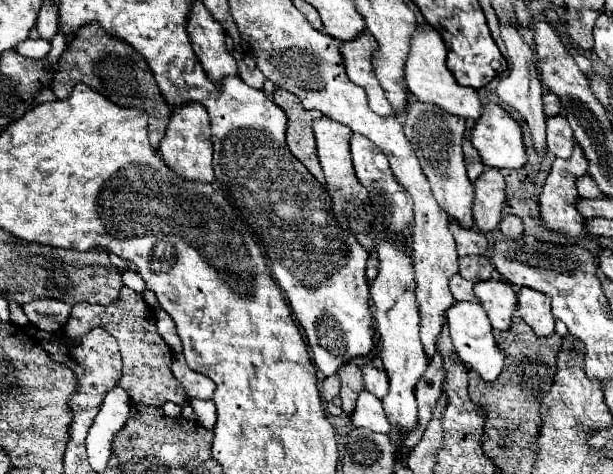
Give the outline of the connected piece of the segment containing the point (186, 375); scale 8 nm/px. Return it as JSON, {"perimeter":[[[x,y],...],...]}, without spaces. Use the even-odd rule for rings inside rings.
{"perimeter":[[[178,354],[172,362],[172,372],[178,378],[178,382],[184,386],[188,398],[200,398],[200,400],[210,400],[214,394],[214,382],[206,378],[204,374],[198,374],[188,368],[186,360],[182,354]]]}

